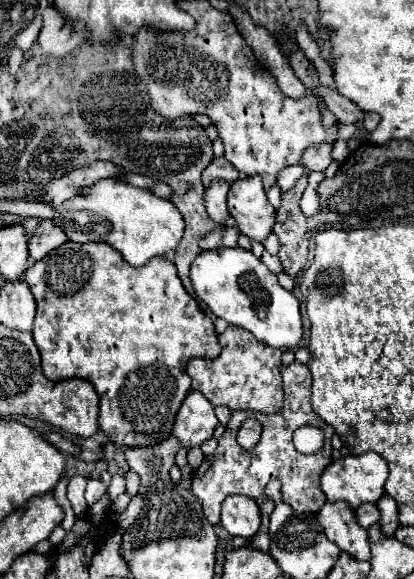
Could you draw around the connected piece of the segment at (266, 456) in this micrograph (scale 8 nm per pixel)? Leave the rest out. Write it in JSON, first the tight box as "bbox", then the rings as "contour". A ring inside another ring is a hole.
{"bbox":[193,362,333,552],"contour":[[[293,362],[291,366],[281,368],[281,376],[283,376],[283,390],[285,390],[285,404],[283,404],[281,414],[263,416],[263,414],[253,414],[253,412],[237,412],[239,416],[245,416],[245,418],[255,416],[261,422],[263,434],[261,434],[261,440],[257,442],[257,446],[253,450],[241,448],[235,440],[241,424],[229,424],[225,434],[219,438],[217,450],[211,456],[207,456],[193,474],[193,494],[199,498],[203,512],[211,524],[219,522],[221,502],[229,494],[243,494],[243,496],[257,500],[257,506],[261,512],[261,528],[259,528],[257,536],[251,538],[249,546],[255,550],[261,550],[261,552],[269,552],[269,514],[273,512],[273,506],[275,506],[273,500],[269,500],[265,494],[267,482],[279,480],[283,502],[293,506],[297,512],[315,514],[317,510],[321,510],[321,504],[325,504],[325,494],[319,488],[319,476],[325,470],[325,466],[331,462],[333,426],[329,426],[323,418],[319,418],[311,410],[311,372],[309,372],[309,368],[299,362]],[[305,424],[315,426],[319,430],[323,430],[323,434],[325,434],[325,446],[315,454],[301,454],[293,446],[293,440],[291,440],[293,432]]]}

